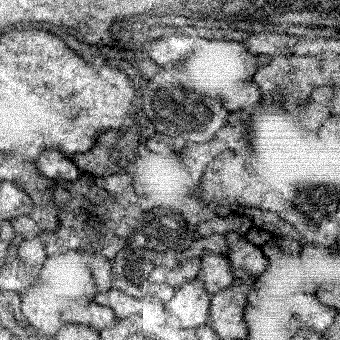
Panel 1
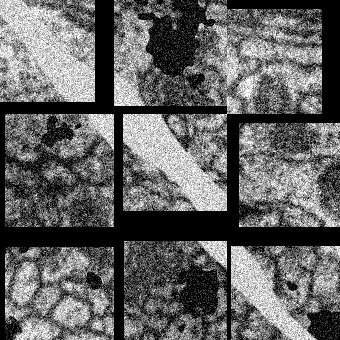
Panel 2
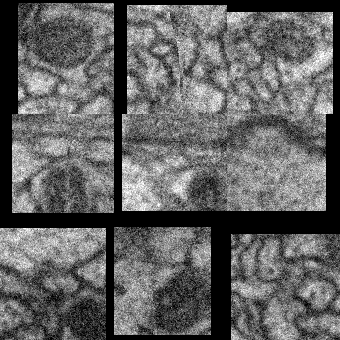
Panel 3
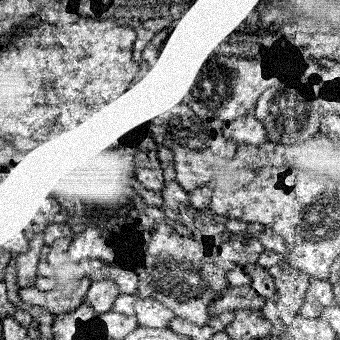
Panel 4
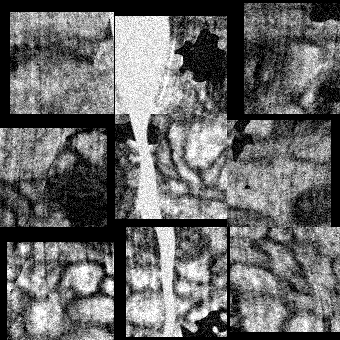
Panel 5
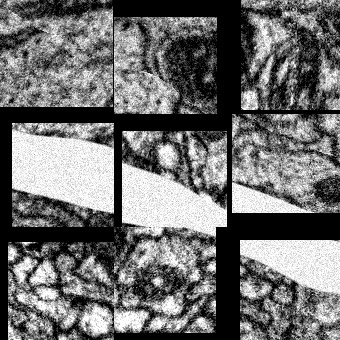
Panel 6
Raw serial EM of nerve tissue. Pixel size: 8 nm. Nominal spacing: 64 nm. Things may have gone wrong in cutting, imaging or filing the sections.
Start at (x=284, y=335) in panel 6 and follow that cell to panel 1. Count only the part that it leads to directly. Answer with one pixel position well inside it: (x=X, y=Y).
(x=245, y=260)

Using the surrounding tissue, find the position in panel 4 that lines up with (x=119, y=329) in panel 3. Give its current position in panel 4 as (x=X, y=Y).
(x=255, y=211)

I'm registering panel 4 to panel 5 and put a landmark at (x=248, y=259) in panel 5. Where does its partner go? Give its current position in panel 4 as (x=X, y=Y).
(x=250, y=309)

